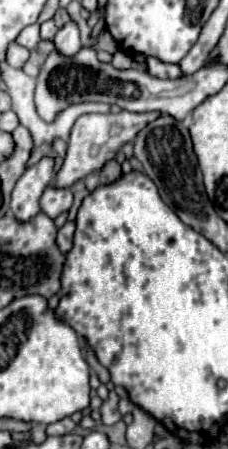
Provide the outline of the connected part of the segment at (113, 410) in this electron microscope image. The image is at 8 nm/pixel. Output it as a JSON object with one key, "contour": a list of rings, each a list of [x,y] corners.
{"contour":[[[110,390],[108,398],[103,401],[103,405],[101,405],[101,409],[99,409],[99,411],[101,411],[101,423],[103,423],[103,425],[113,425],[113,423],[117,423],[117,421],[121,419],[118,401],[119,397],[116,392]]]}

